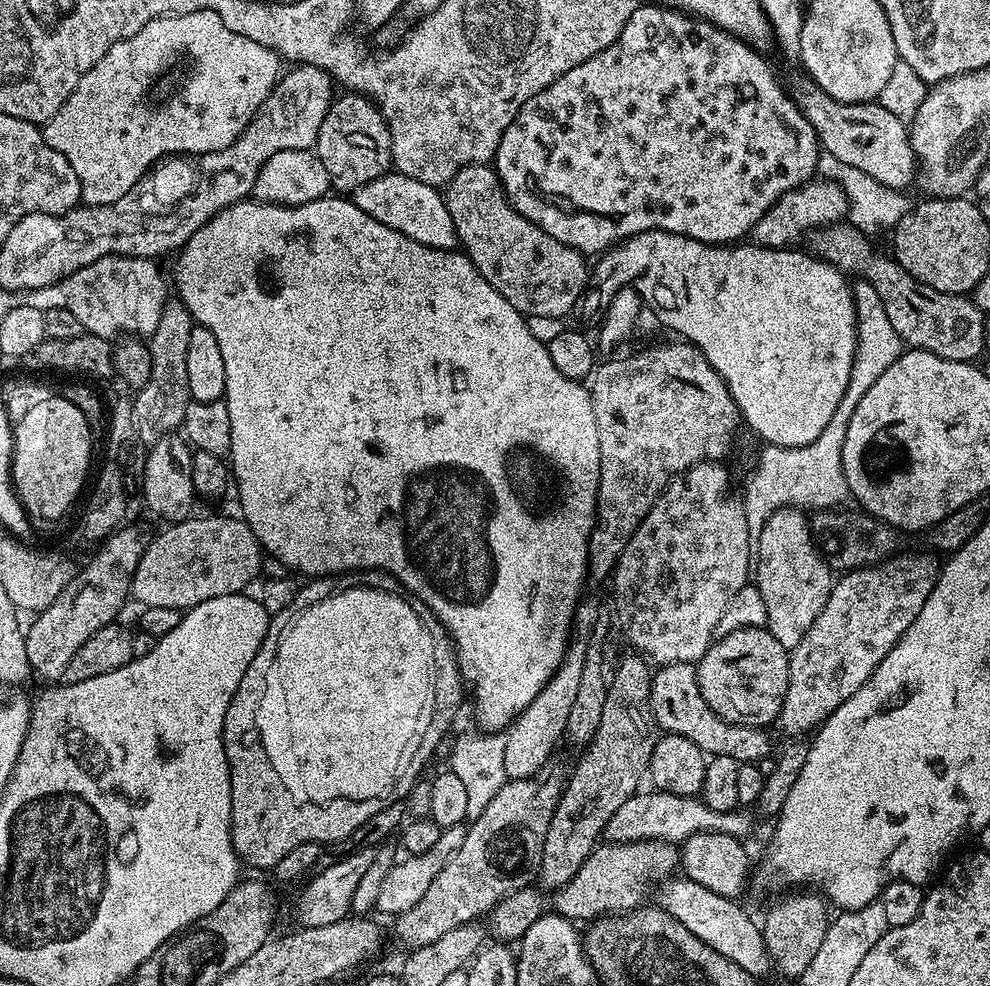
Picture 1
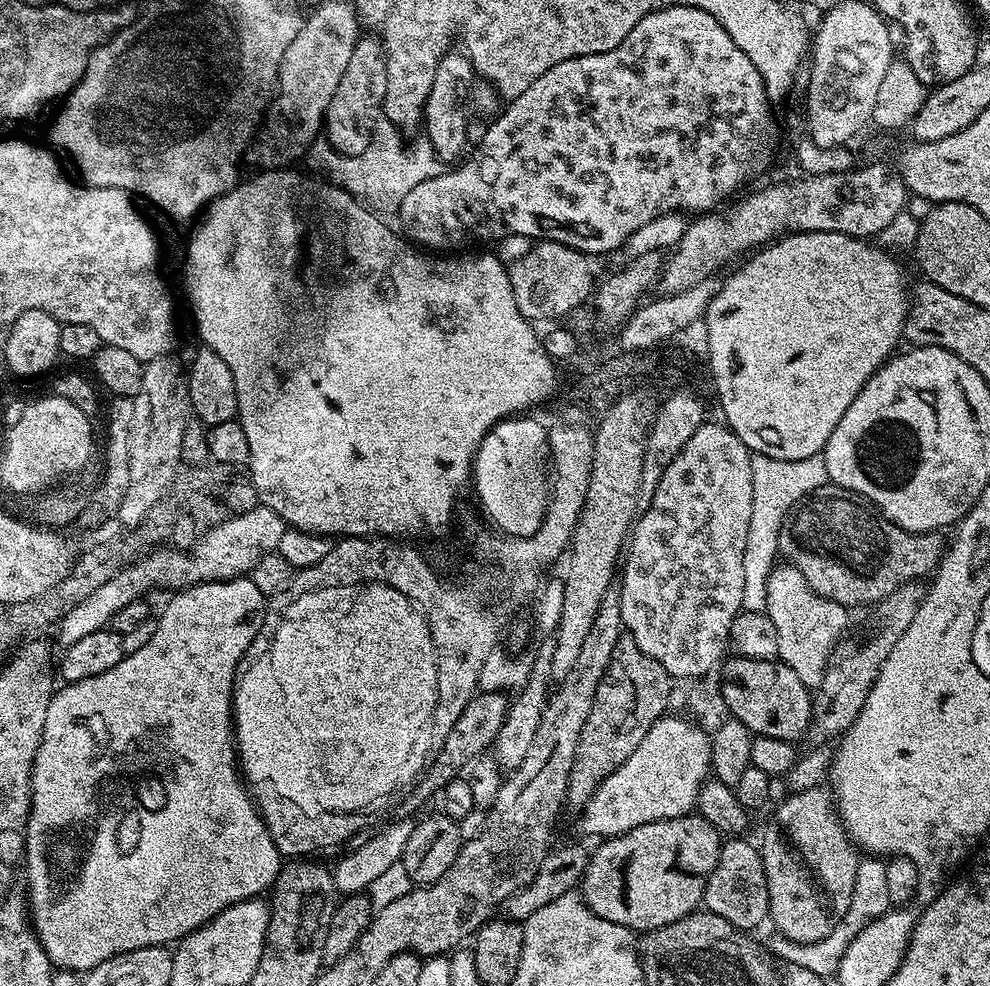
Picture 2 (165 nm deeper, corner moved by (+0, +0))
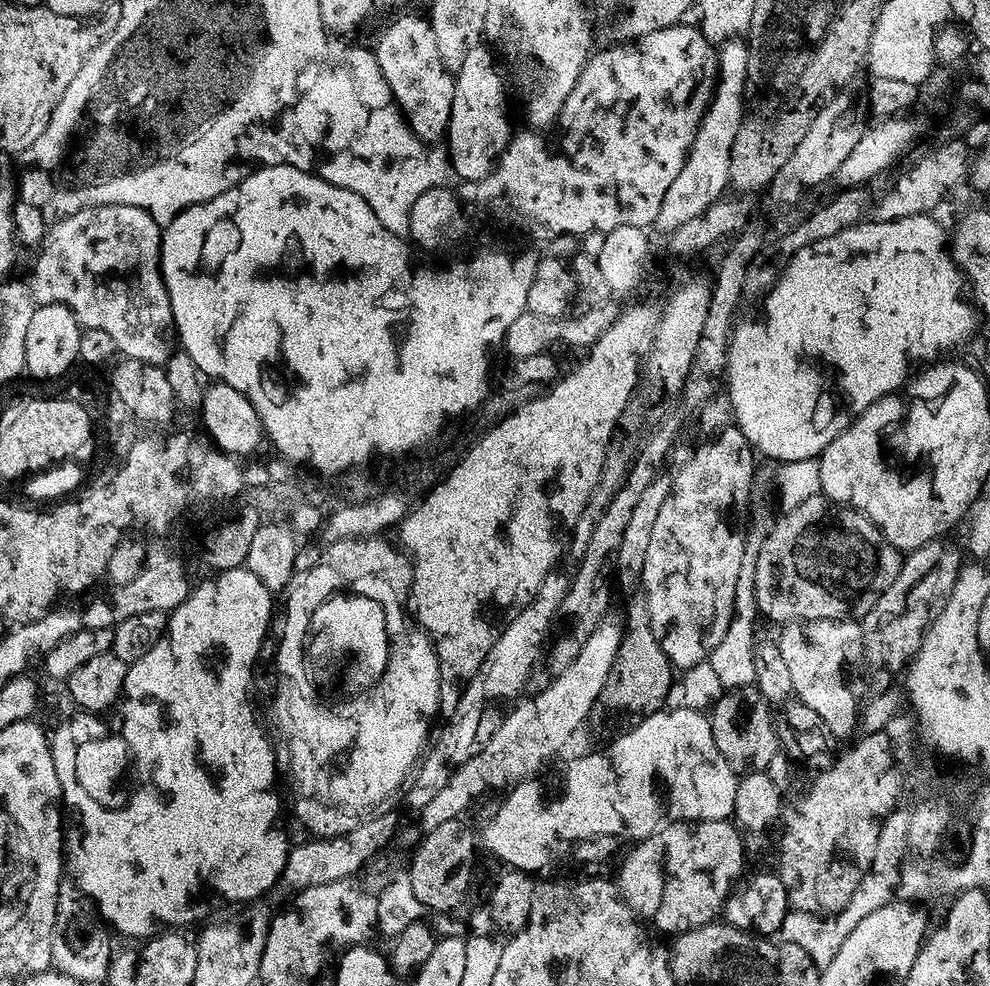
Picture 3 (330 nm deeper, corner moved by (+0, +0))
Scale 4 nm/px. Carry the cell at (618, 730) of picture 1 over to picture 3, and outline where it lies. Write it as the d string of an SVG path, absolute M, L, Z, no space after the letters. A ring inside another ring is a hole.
M642 594L633 595L629 600L632 601L628 604L628 613L622 616L622 646L618 646L618 658L606 678L606 686L602 686L598 701L598 716L600 712L604 724L635 726L644 717L661 711L674 681L674 665L666 658L662 646L658 646L658 638L654 638L650 626L648 600Z

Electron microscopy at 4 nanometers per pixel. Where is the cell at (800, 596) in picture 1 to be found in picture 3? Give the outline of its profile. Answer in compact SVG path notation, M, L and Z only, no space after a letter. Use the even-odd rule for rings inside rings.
M805 620L789 624L781 632L778 643L790 670L795 699L810 706L833 737L850 735L858 728L858 708L856 712L856 692L848 685L848 667L863 657L863 627L856 620Z

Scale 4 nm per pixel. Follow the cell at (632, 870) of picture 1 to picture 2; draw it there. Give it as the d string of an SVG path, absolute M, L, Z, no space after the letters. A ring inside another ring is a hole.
M689 814L673 820L643 824L621 836L607 837L599 844L589 855L588 866L580 883L581 899L596 916L643 934L681 920L701 907L707 880L719 862L722 836L701 815Z

